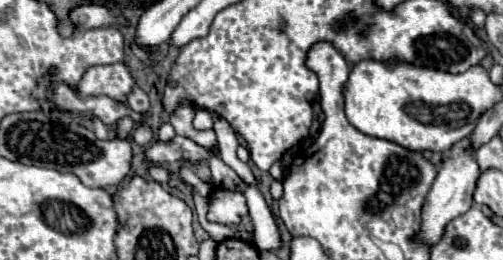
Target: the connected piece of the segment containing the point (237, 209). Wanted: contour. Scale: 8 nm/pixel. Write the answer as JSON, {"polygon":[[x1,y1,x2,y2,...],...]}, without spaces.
{"polygon":[[214,189,210,195,210,209,208,209,208,221,216,223,238,223,242,215,248,213,246,197,236,191,228,189]]}

